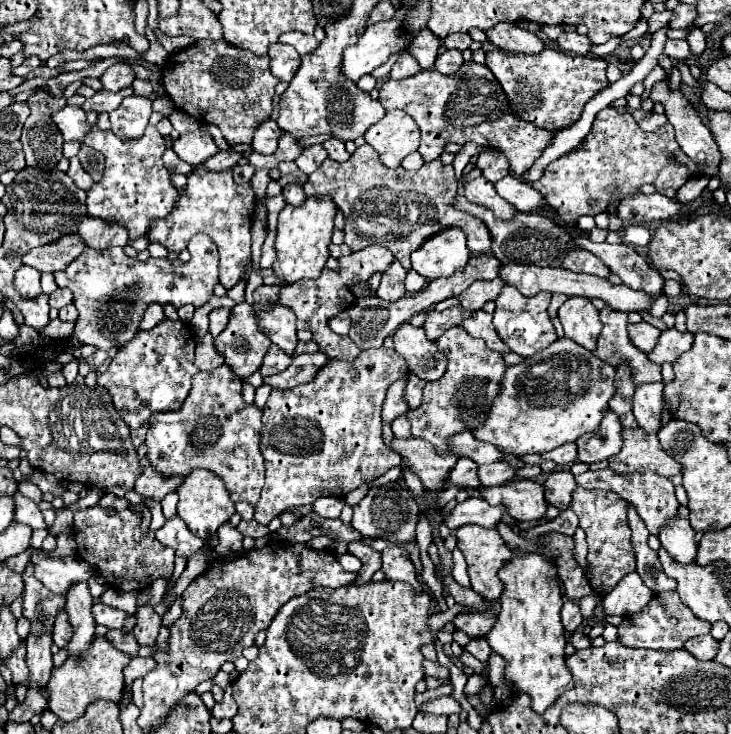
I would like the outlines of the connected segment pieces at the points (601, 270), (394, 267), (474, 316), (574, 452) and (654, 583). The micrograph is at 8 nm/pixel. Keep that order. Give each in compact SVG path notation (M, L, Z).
M582 248L570 250L568 256L564 258L562 266L572 270L572 272L586 272L586 274L594 274L594 276L600 276L600 278L610 276L610 268L598 256L590 254L588 250L582 250Z
M394 260L388 270L384 270L382 274L382 282L376 290L376 296L380 296L382 300L388 300L388 302L394 302L394 300L400 300L406 290L404 290L404 278L406 278L406 270L404 266Z
M476 310L462 322L462 326L468 330L470 336L482 338L488 348L492 348L496 352L502 352L502 354L510 352L508 346L504 346L504 342L500 340L500 336L496 334L496 330L492 326L492 314L488 314L484 310Z
M566 444L566 446L560 446L552 452L544 452L542 458L554 460L556 464L570 464L578 458L578 448L576 448L576 444Z
M634 538L634 550L636 550L636 572L640 574L640 578L644 580L644 584L654 592L674 592L676 590L676 582L672 578L668 578L660 566L658 554L652 552L648 548L646 538Z

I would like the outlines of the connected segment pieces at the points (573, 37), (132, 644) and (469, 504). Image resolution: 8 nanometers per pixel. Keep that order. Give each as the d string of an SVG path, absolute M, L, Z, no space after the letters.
M562 32L556 42L564 52L572 52L572 54L578 54L578 56L586 56L594 48L590 38L582 36L578 32Z
M120 628L120 630L110 630L110 632L106 634L106 638L108 638L118 650L122 650L122 652L126 652L126 654L130 654L130 656L136 656L136 652L138 652L138 642L136 642L136 636L134 636L132 630L130 630L130 632L124 632L124 628Z
M468 498L460 502L444 522L452 530L462 524L478 524L484 528L496 528L502 522L504 512L506 512L504 504L488 506L484 498Z

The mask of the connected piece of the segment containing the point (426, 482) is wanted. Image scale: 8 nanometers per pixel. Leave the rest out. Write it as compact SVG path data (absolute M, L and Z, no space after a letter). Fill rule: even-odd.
M420 438L410 440L398 440L392 442L394 452L404 456L412 468L412 472L420 478L422 486L426 490L444 490L448 488L448 474L452 466L456 466L458 456L456 454L436 454L428 442Z

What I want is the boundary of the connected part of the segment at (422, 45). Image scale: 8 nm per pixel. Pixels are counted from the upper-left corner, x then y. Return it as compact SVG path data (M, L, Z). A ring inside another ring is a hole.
M424 28L410 44L408 52L418 60L420 70L430 70L434 66L434 60L438 56L438 48L440 48L440 40L428 30Z

